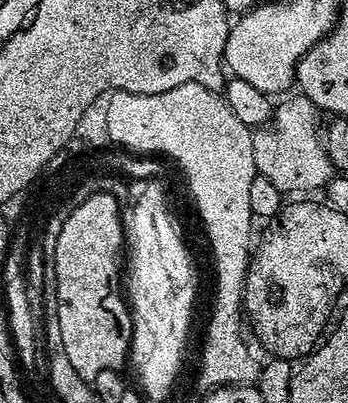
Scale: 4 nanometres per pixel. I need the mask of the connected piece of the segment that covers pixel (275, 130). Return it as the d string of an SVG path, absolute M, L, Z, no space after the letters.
M295 94L295 97L283 101L280 105L277 104L270 124L258 127L252 135L253 142L254 164L256 171L273 183L273 186L284 194L290 192L303 192L305 194L309 188L313 187L318 170L330 171L331 160L328 158L326 145L321 137L321 132L317 130L317 109L314 103L307 96L302 94Z

